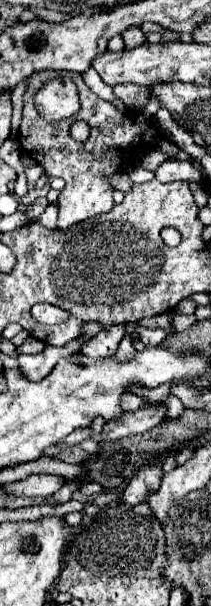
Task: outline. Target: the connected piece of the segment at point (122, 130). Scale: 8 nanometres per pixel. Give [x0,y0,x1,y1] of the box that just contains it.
[17,70,165,230]

